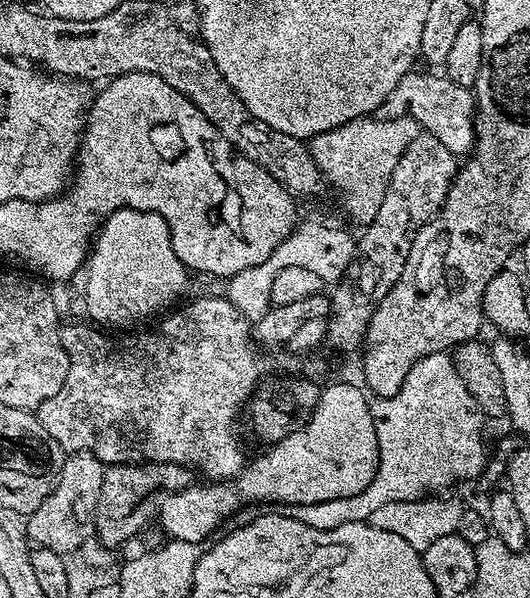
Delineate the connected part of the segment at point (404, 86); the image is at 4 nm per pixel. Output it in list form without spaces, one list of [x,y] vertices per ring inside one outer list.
[[[419,69],[409,71],[402,81],[398,81],[398,85],[394,85],[388,100],[379,107],[379,114],[392,121],[403,120],[403,115],[409,115],[423,134],[433,135],[442,141],[452,155],[467,156],[474,146],[476,103],[473,92],[440,75],[444,73],[432,74],[436,75],[423,75]]]

